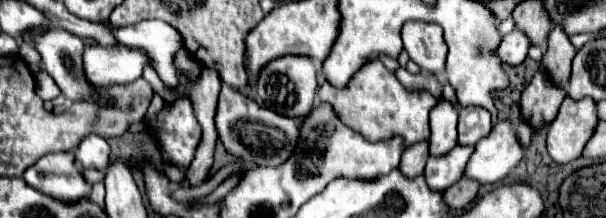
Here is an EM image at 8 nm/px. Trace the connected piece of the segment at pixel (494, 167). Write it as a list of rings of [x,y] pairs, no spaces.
[[[499,120],[491,134],[477,142],[475,152],[465,168],[465,176],[481,184],[499,182],[519,166],[523,156],[525,150],[517,140],[511,120]]]

